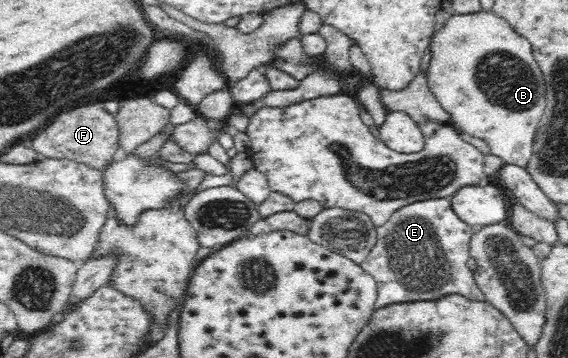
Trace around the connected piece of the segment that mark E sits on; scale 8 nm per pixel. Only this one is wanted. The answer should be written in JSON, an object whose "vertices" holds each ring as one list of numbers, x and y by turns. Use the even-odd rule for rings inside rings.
{"vertices":[[432,198,398,209,382,226,376,227,376,244,359,266,377,282,375,308,401,302,438,300,449,294,459,294,466,298,485,300,478,288,473,272,468,268,469,242,474,228,466,224,451,208,450,198]]}

